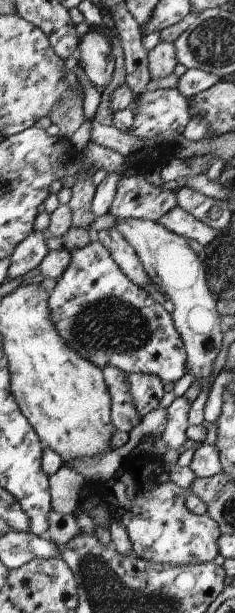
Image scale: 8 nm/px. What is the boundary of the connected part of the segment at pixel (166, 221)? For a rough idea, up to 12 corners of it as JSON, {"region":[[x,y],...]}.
{"region":[[176,206],[158,221],[167,230],[206,247],[219,231]]}

